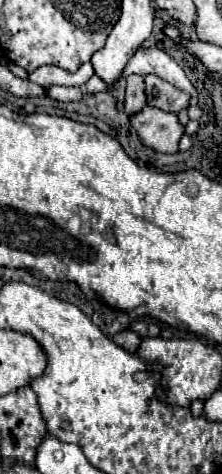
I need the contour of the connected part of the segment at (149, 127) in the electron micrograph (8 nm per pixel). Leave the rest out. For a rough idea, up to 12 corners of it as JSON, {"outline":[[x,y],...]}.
{"outline":[[145,105],[129,121],[145,147],[177,153],[185,127]]}

